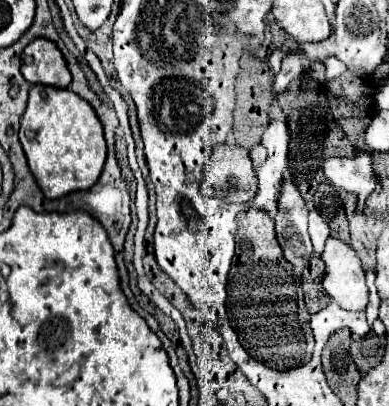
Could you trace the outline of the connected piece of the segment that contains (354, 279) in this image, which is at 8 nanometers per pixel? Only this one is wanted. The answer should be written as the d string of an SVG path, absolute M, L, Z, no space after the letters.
M329 237L321 253L321 259L325 263L323 287L327 295L343 309L351 311L365 309L369 291L365 285L361 261L355 255L355 251L347 243Z

